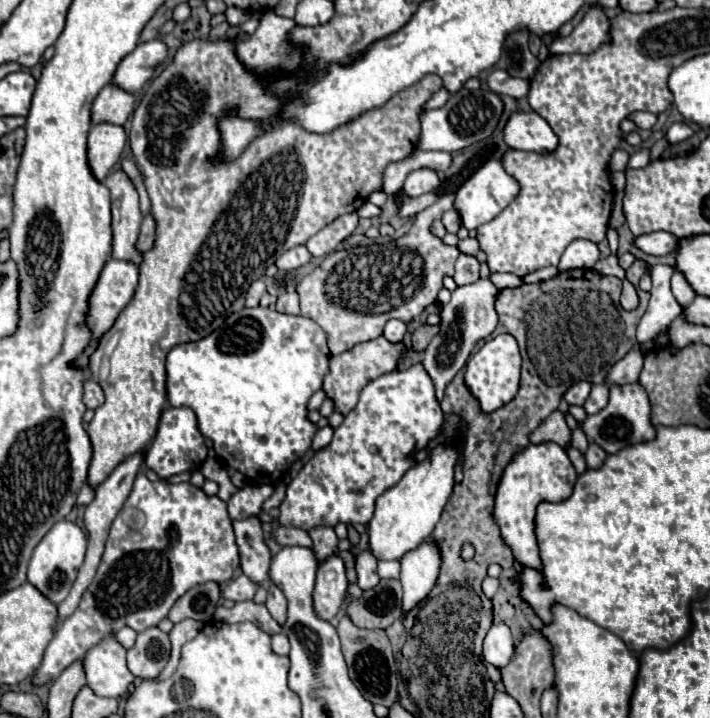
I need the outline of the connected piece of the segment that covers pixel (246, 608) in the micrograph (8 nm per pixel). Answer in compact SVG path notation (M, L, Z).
M245 600L235 604L235 608L227 610L227 608L219 608L217 610L217 620L223 622L253 622L257 628L261 628L267 634L277 634L281 632L281 626L269 618L269 610L265 604L257 604L253 600Z

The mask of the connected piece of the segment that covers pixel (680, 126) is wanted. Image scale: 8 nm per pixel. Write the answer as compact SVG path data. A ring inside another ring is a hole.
M675 122L675 124L667 130L667 140L669 140L671 144L681 142L681 140L687 140L689 136L693 136L693 130L691 130L685 122Z

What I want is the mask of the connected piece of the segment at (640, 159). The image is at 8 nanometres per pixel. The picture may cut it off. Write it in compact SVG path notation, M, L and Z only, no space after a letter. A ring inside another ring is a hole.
M641 148L639 152L635 152L629 160L629 168L643 168L649 162L649 150Z

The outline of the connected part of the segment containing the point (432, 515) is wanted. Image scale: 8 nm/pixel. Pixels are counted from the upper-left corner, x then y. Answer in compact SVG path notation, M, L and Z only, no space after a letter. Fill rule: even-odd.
M461 438L449 444L435 446L429 452L427 460L409 468L393 488L385 490L379 496L373 520L369 522L369 546L377 558L383 560L401 558L405 552L421 546L423 540L433 532L451 496L455 484L455 464L459 460L461 448L463 448Z

